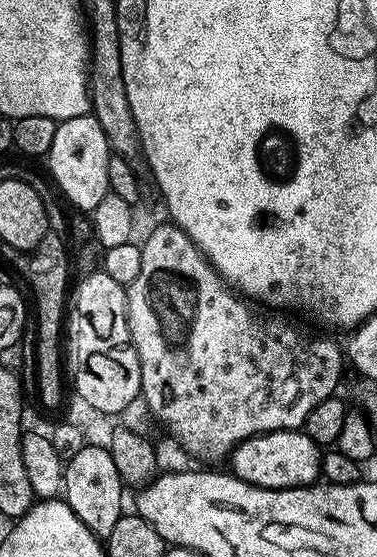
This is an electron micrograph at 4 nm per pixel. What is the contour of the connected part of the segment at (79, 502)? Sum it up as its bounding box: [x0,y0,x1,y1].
[62,444,125,538]

